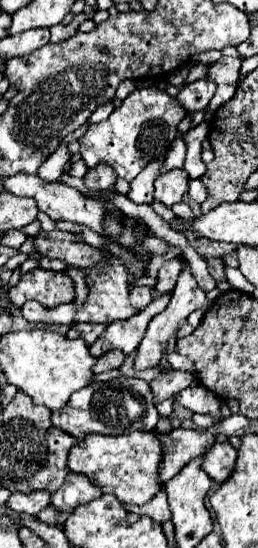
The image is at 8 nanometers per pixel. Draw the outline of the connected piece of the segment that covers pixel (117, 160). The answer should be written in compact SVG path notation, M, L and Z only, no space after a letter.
M144 87L130 93L112 115L96 125L90 125L88 131L80 137L80 155L88 169L106 163L118 177L132 181L150 161L164 157L170 145L178 139L178 123L186 117L184 107L170 97L168 93L156 87Z

